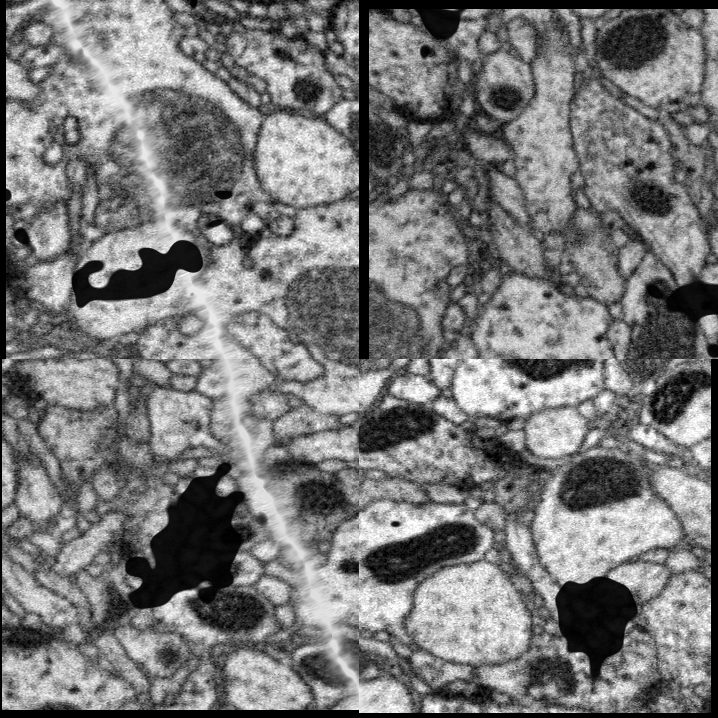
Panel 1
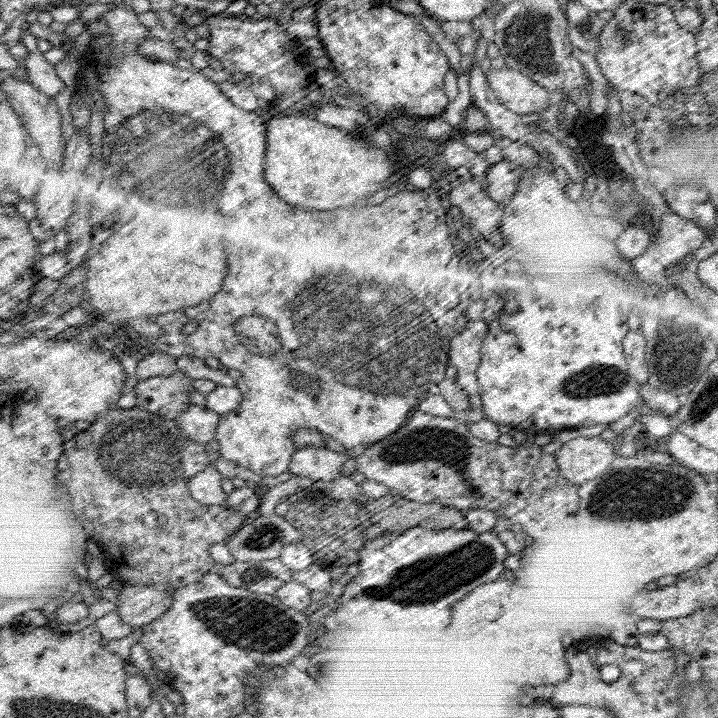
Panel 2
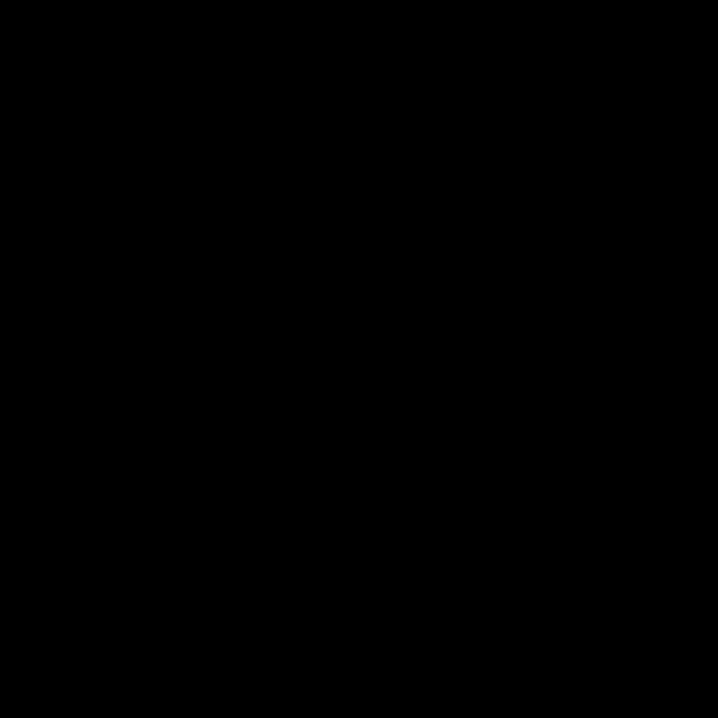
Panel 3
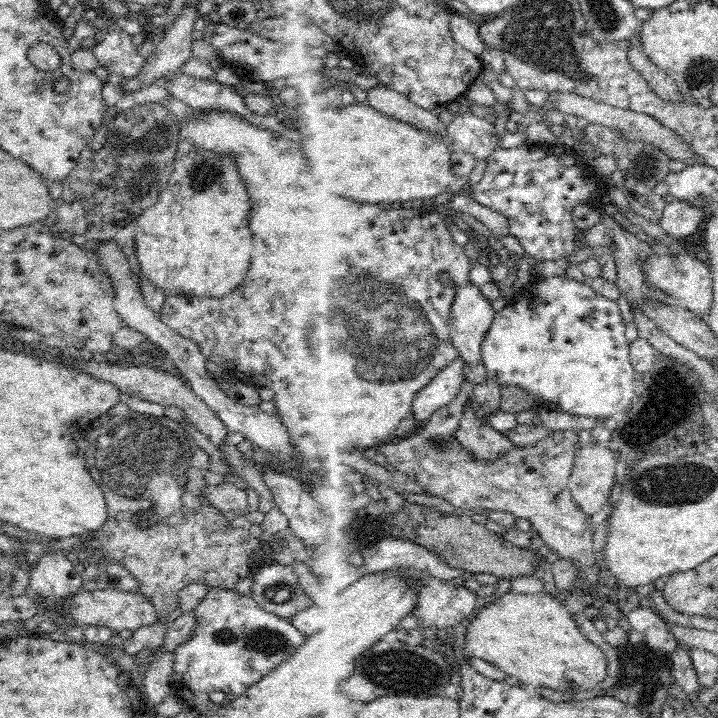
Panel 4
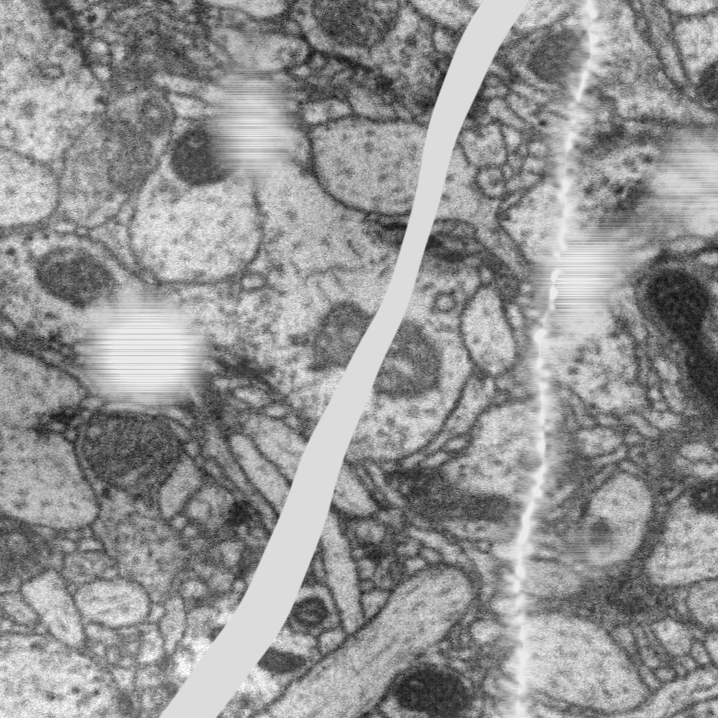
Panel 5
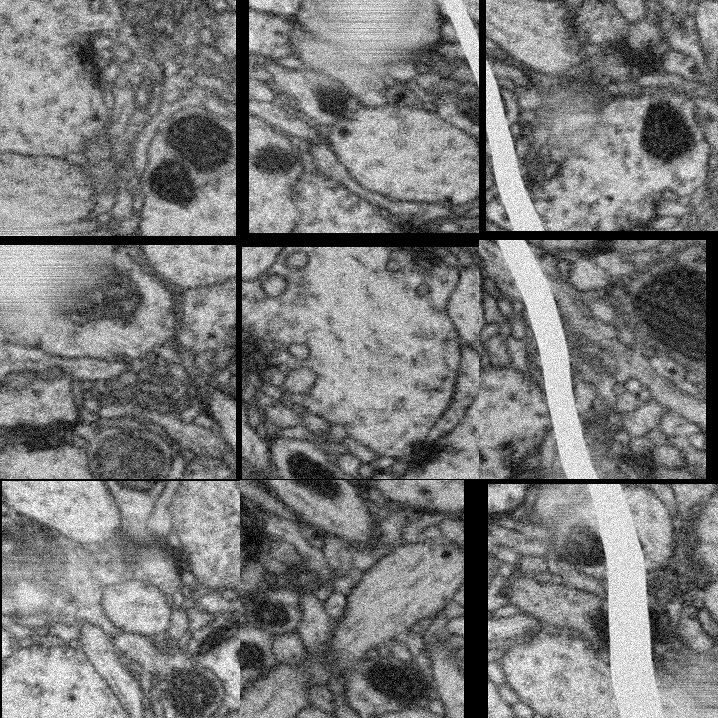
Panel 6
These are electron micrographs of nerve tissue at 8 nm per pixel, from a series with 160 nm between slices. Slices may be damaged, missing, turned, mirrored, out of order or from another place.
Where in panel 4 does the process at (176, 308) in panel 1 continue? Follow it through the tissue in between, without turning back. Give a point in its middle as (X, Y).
(196, 242)

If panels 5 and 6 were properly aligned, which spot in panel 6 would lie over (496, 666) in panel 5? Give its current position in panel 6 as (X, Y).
(450, 657)

